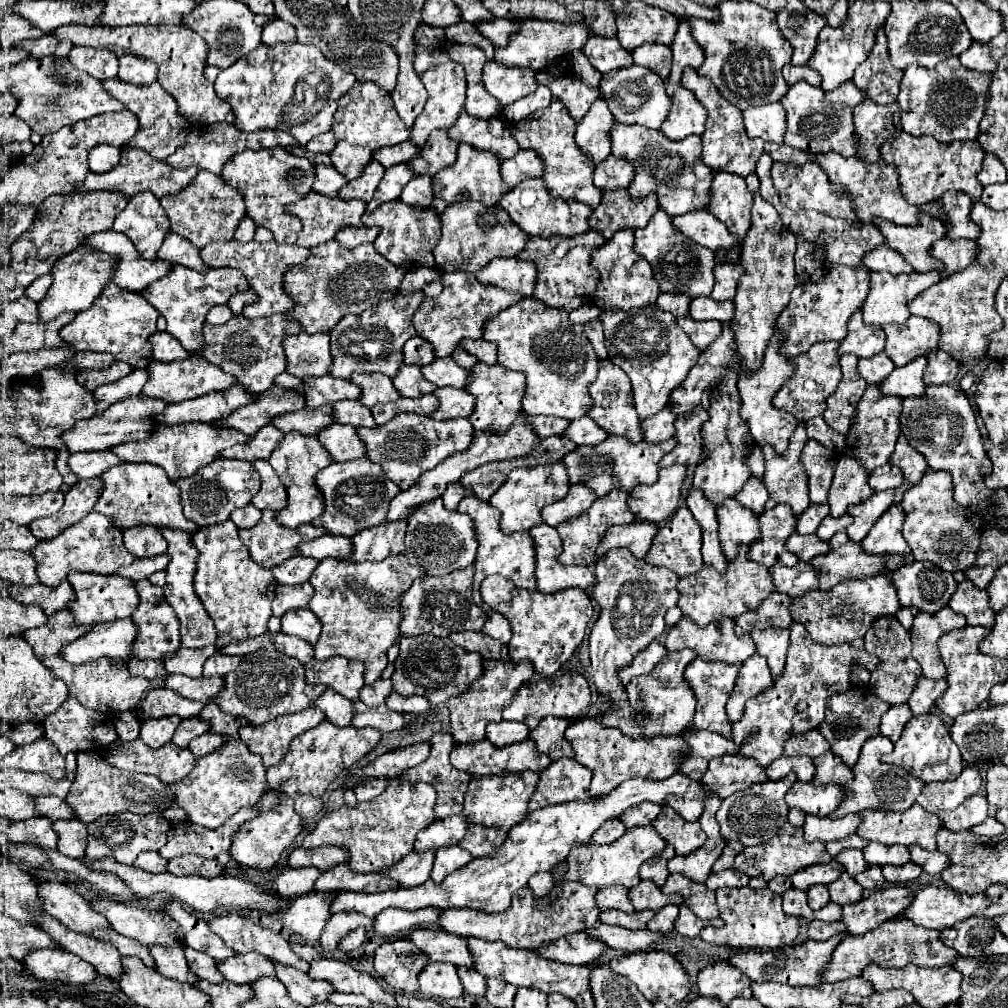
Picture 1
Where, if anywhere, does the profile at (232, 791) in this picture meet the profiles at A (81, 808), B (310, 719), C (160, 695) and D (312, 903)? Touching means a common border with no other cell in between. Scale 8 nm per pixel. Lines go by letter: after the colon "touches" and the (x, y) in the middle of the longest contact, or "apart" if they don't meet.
A: touches (174, 794)
B: touches (252, 751)
C: apart
D: apart

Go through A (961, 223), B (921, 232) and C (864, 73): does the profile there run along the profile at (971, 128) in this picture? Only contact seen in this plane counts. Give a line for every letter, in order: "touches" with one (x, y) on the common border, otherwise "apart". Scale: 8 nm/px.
A: apart
B: apart
C: touches (899, 85)

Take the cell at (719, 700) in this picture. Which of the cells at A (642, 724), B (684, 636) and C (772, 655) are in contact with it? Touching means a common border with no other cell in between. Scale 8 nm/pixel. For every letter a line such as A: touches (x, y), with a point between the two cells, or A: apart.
A: touches (691, 690)
B: touches (718, 661)
C: apart

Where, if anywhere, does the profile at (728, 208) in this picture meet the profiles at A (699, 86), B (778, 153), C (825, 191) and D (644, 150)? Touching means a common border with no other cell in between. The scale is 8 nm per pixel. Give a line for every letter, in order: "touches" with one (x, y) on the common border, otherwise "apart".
A: touches (730, 173)
B: apart
C: apart
D: touches (709, 190)

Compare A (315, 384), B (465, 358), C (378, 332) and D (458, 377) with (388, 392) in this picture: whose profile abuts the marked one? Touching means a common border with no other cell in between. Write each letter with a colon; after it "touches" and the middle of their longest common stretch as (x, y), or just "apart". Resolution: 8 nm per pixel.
A: touches (358, 387)
B: apart
C: touches (371, 372)
D: apart

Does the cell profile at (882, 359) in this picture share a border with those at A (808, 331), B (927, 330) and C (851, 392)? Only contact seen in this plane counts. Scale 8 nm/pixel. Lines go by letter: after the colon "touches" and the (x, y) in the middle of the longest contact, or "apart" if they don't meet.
A: apart
B: touches (890, 358)
C: touches (859, 373)

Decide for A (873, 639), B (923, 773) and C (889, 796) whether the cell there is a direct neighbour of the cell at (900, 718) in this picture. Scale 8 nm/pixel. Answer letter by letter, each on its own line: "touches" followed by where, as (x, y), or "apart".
A: touches (898, 703)
B: touches (903, 729)
C: touches (886, 737)

